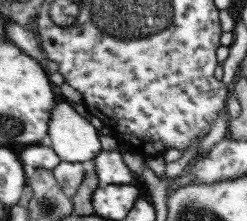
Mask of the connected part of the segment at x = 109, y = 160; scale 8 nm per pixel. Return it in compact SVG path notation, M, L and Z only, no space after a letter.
M99 151L94 162L94 173L100 185L129 184L133 180L131 171L125 166L122 153L117 151Z

